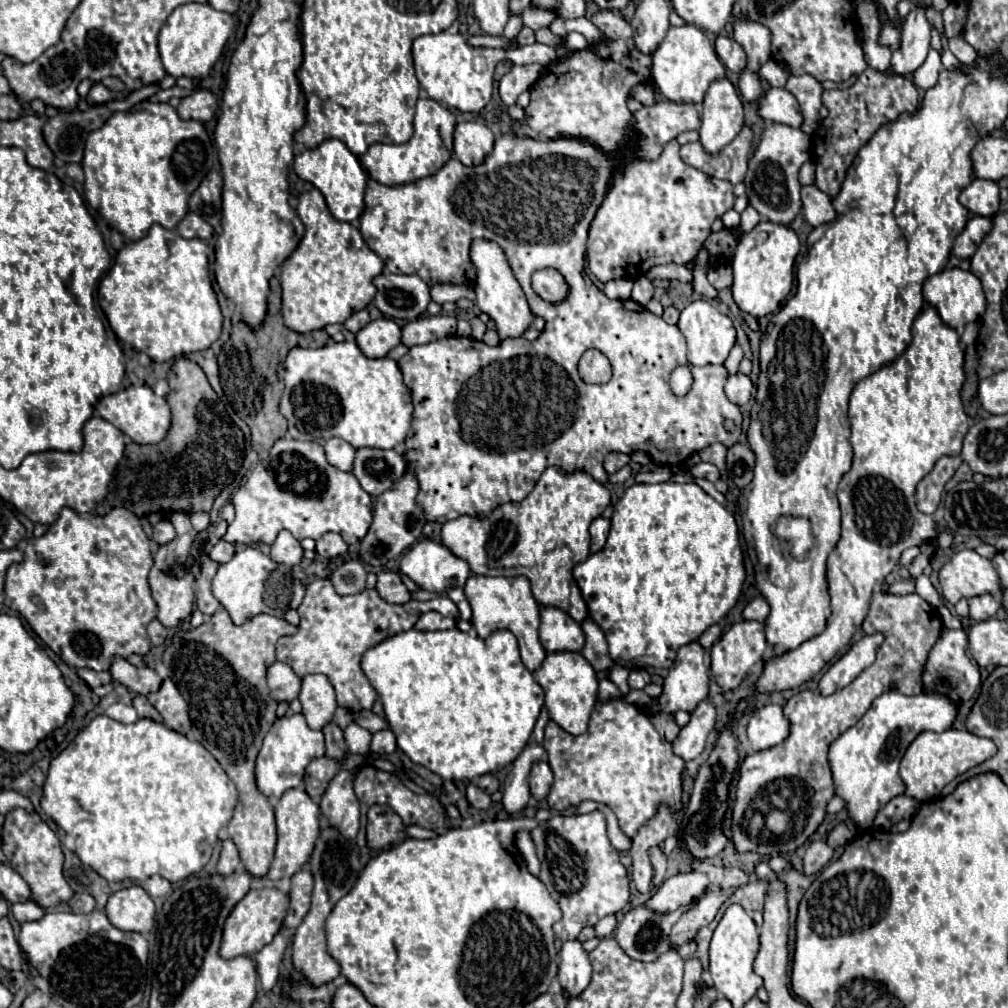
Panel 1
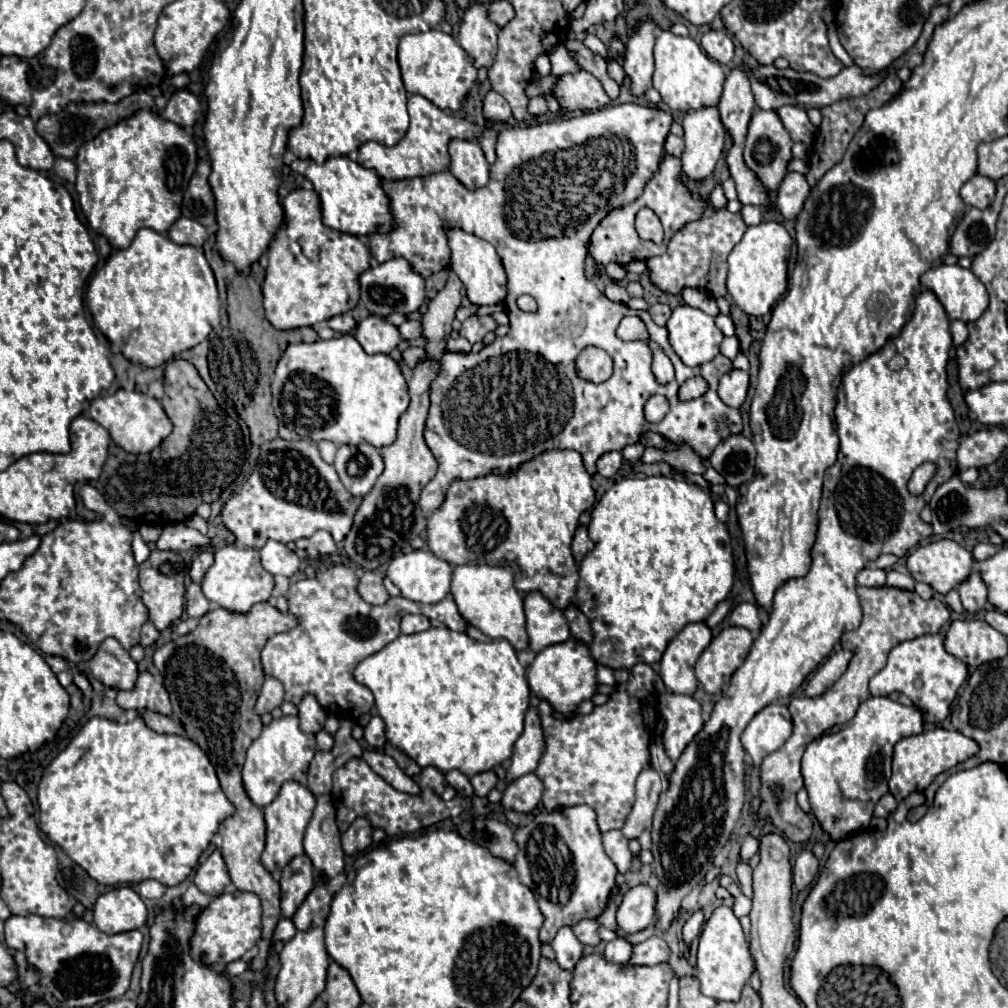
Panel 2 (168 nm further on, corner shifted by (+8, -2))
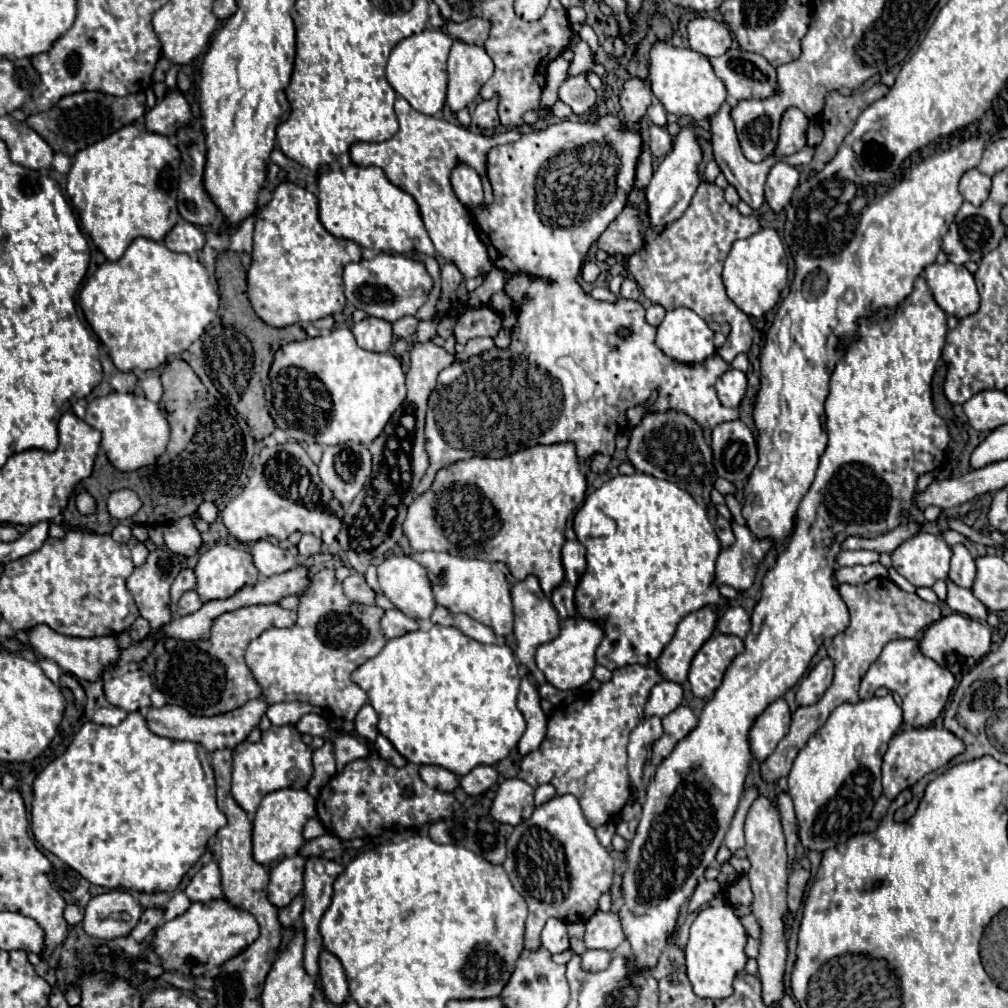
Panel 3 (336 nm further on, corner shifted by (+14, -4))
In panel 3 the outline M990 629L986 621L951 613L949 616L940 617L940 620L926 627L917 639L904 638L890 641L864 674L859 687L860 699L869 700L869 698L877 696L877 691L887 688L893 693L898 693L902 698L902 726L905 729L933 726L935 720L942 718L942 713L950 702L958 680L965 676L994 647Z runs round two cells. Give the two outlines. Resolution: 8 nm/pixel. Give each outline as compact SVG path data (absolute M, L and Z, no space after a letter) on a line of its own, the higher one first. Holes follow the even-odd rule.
M951 613L949 616L940 617L940 620L926 627L918 637L919 647L926 658L934 660L941 668L948 669L955 679L959 680L994 647L990 629L986 621Z
M904 638L890 641L884 646L878 659L868 667L861 680L859 697L861 700L869 700L877 696L877 691L887 688L902 698L902 726L905 729L931 727L935 720L942 718L957 683L958 680L948 669L941 668L934 660L922 654L918 638Z

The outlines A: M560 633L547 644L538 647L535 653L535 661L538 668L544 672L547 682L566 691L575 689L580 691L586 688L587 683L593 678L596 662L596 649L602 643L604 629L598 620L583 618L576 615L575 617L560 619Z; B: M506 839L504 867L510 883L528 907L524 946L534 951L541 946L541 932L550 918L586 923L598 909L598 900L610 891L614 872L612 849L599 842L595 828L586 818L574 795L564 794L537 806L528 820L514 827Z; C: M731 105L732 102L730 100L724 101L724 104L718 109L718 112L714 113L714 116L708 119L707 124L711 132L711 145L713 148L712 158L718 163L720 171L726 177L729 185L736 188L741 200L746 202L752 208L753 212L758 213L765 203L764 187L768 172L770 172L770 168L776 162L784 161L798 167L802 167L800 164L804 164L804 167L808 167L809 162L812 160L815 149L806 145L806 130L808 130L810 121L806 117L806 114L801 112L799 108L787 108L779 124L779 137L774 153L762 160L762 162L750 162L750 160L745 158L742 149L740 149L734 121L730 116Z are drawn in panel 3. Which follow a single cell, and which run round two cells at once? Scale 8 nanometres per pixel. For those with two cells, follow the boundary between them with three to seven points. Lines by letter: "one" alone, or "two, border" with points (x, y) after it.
A: one
B: one
C: two, border (806, 146), (784, 157), (771, 156)

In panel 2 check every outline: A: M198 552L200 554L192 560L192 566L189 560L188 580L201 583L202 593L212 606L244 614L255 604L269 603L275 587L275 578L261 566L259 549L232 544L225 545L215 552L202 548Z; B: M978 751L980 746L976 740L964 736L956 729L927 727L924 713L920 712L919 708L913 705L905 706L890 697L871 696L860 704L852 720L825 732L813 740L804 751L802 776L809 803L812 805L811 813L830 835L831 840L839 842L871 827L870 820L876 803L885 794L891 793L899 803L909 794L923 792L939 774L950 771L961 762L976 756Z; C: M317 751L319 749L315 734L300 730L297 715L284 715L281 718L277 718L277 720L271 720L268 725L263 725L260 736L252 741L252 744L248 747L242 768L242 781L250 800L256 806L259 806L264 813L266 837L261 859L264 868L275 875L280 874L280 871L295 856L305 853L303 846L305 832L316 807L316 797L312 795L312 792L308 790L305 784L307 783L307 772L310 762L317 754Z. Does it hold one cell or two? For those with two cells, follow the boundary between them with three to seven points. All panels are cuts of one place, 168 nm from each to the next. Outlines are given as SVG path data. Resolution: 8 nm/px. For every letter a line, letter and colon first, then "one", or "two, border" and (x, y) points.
A: two, border (213, 552), (212, 563), (200, 580), (201, 582)
B: two, border (927, 727), (920, 733), (902, 737), (893, 746), (888, 781), (889, 792)
C: two, border (304, 785), (298, 781), (287, 781), (279, 789), (273, 800), (261, 809)

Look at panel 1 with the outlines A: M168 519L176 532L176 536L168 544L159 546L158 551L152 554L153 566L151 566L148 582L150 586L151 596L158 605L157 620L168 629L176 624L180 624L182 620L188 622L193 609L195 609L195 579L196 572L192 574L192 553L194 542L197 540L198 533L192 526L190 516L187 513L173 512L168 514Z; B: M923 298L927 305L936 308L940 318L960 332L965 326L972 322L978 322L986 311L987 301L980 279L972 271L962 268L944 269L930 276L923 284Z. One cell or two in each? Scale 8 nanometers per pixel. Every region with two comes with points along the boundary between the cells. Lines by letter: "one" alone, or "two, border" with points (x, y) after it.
A: one
B: one

